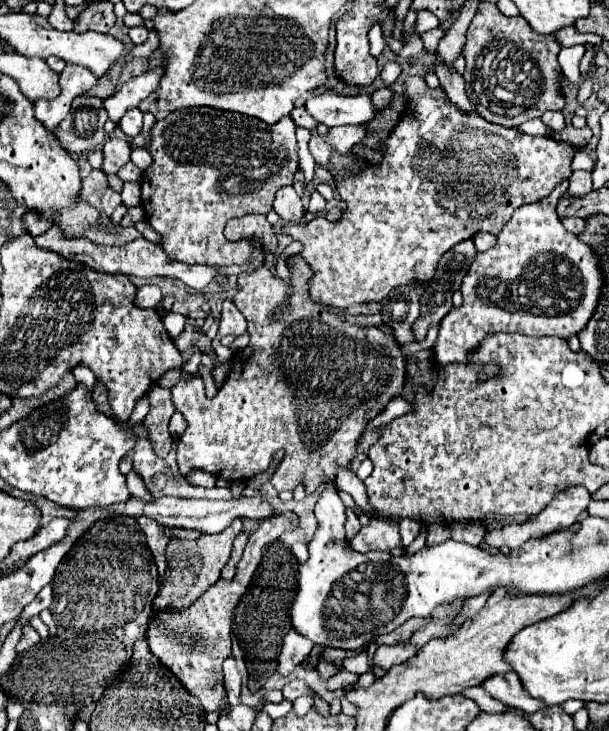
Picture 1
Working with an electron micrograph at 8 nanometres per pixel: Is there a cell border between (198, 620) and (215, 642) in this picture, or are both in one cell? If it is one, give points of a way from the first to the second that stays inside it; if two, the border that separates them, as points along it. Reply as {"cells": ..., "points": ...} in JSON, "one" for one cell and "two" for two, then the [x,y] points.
{"cells":"one","points":[[211,630]]}

